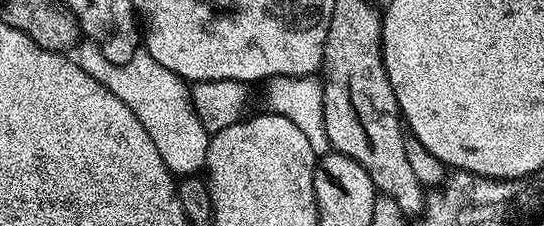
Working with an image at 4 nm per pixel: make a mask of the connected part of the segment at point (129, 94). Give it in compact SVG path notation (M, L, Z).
M91 40L79 41L78 45L69 51L68 57L81 70L88 72L88 76L92 76L92 80L100 80L100 84L104 84L104 88L108 88L108 92L112 92L112 96L120 96L120 100L124 100L124 104L128 104L128 108L132 108L136 120L140 120L140 124L144 124L144 132L148 132L148 136L152 136L152 144L156 144L156 152L160 152L160 160L164 160L164 164L169 168L171 174L194 176L205 167L211 134L205 130L205 125L197 114L191 87L186 79L176 76L176 72L168 72L168 68L164 68L164 64L156 64L156 60L152 60L152 56L145 52L137 52L126 64L114 64L104 56L104 52L97 43Z

